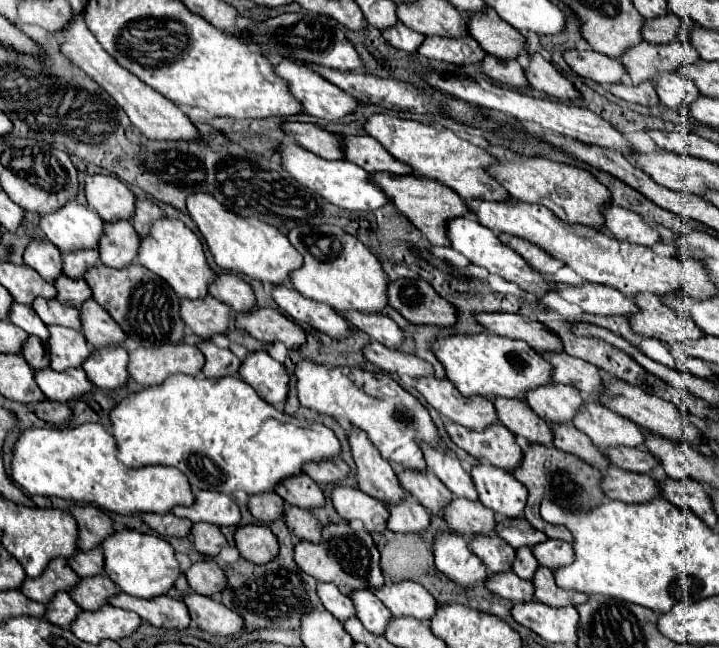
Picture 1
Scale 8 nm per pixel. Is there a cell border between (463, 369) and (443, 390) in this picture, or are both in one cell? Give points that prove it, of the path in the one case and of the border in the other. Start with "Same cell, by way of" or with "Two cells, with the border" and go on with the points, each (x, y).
Two cells, with the border (447, 379), (465, 397), (485, 398), (493, 402)

